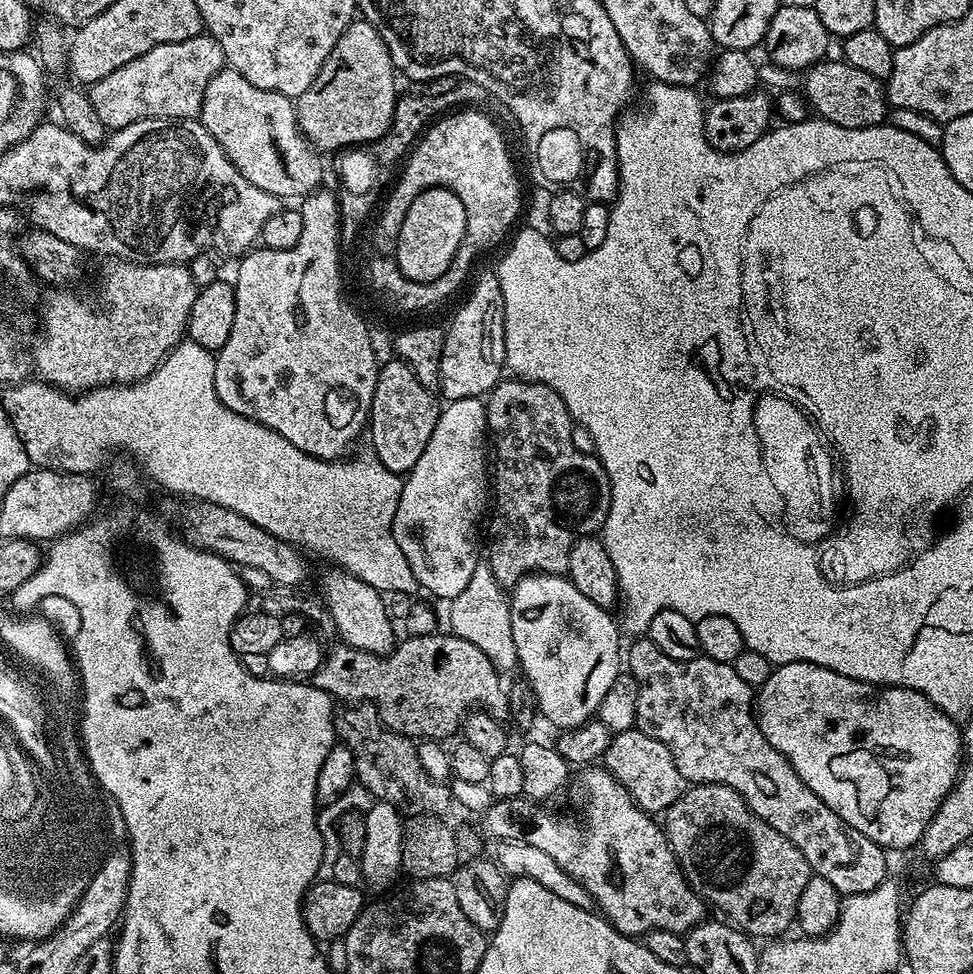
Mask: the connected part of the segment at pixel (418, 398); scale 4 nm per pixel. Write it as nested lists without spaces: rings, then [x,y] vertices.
[[[391,358],[379,365],[370,413],[370,433],[372,432],[371,451],[386,466],[386,470],[407,474],[422,458],[422,450],[430,442],[430,434],[434,434],[434,426],[440,417],[441,405],[436,404],[437,397],[418,378],[414,378],[414,370],[399,358]]]

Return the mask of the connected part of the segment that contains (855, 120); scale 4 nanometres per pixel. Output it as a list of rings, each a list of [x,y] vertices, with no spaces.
[[[825,58],[803,73],[802,96],[807,107],[821,120],[829,120],[846,130],[854,128],[879,128],[889,119],[890,105],[885,85],[874,74],[850,66],[842,58]]]

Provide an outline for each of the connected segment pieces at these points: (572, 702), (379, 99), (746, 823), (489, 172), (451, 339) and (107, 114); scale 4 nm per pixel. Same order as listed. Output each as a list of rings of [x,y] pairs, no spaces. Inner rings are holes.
[[[533,574],[531,576],[524,576],[516,583],[515,588],[511,589],[510,603],[514,646],[517,648],[517,658],[519,660],[518,668],[520,672],[524,671],[525,677],[523,676],[523,679],[526,681],[528,687],[532,689],[532,694],[536,698],[539,715],[541,717],[545,716],[556,727],[556,730],[577,728],[588,720],[593,719],[597,715],[600,703],[606,697],[607,690],[613,685],[615,676],[622,671],[622,644],[620,648],[620,636],[622,637],[622,632],[618,627],[617,621],[616,624],[612,621],[613,613],[609,609],[594,606],[594,602],[590,602],[590,598],[585,598],[563,575],[546,576],[543,574]]]
[[[363,18],[353,19],[334,50],[330,50],[322,70],[318,70],[318,78],[310,82],[310,90],[295,101],[300,131],[320,150],[347,150],[378,139],[392,121],[398,99],[396,80],[398,73],[392,65],[390,50],[378,30]]]
[[[693,784],[663,813],[662,827],[670,850],[686,878],[686,882],[704,901],[717,908],[721,917],[727,918],[736,928],[752,938],[780,938],[788,927],[793,927],[798,910],[798,898],[806,890],[806,882],[812,875],[812,867],[806,862],[802,850],[794,846],[778,830],[774,830],[762,818],[752,814],[746,802],[730,786],[725,784]]]
[[[480,112],[447,116],[437,119],[420,137],[399,176],[404,180],[404,188],[418,189],[420,176],[440,176],[440,180],[444,180],[441,187],[450,189],[462,202],[466,210],[466,231],[472,232],[472,236],[468,236],[468,240],[462,238],[454,258],[456,280],[464,284],[460,272],[470,272],[476,255],[483,248],[494,247],[513,231],[512,223],[520,212],[520,180],[516,177],[516,164],[508,153],[508,144],[490,117]],[[408,180],[416,180],[416,184],[408,184]]]
[[[495,271],[484,272],[472,284],[472,293],[456,312],[452,325],[447,325],[440,363],[439,395],[445,401],[458,398],[484,398],[500,383],[506,372],[506,326],[502,286]]]
[[[201,34],[186,42],[170,42],[146,50],[134,62],[118,66],[114,74],[106,74],[91,85],[90,97],[105,129],[125,128],[139,120],[153,118],[196,118],[200,115],[202,98],[210,78],[225,67],[222,46],[210,35]]]

